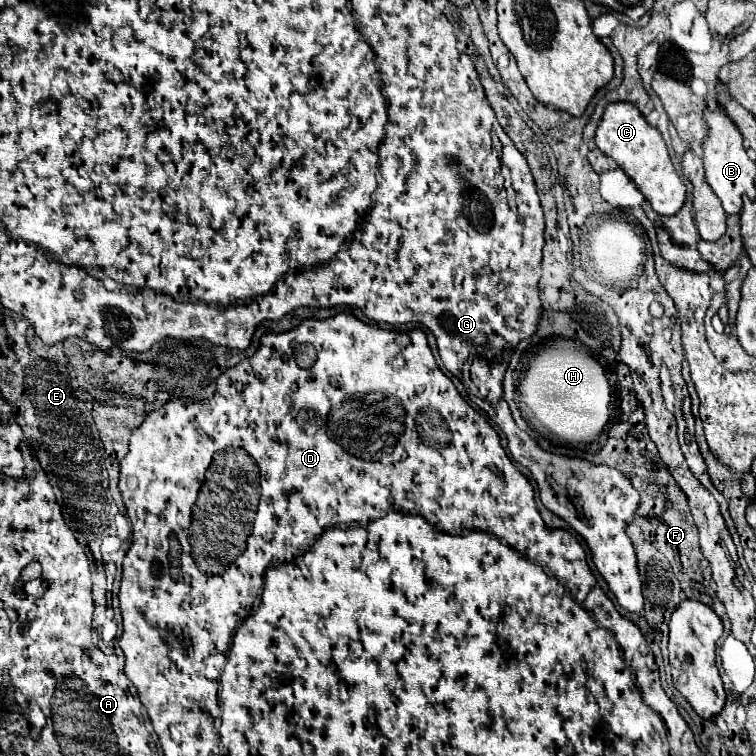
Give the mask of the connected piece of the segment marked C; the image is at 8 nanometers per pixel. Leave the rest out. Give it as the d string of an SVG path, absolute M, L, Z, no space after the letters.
M626 102L608 104L596 128L594 140L596 146L606 156L614 158L616 164L636 182L638 190L644 194L644 198L658 214L672 216L682 208L686 200L686 186L670 162L668 148L662 134L644 120L644 116L636 110L636 106Z

